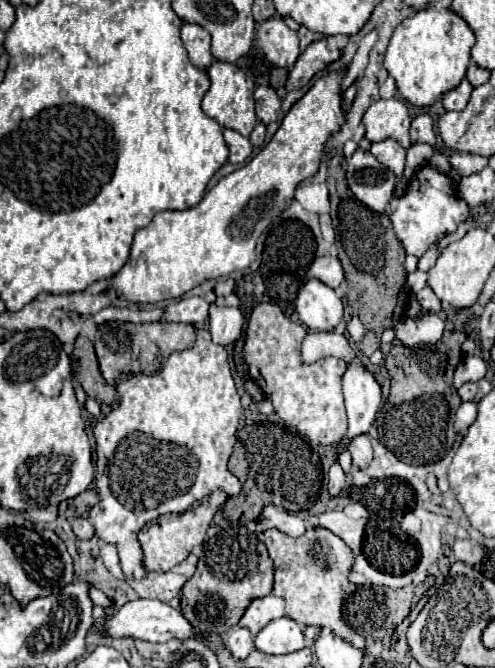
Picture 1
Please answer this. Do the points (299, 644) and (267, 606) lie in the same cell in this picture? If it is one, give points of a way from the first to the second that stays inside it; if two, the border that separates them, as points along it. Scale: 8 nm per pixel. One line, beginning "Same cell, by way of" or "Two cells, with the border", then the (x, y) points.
Two cells, with the border (254, 637), (269, 622), (286, 617)

